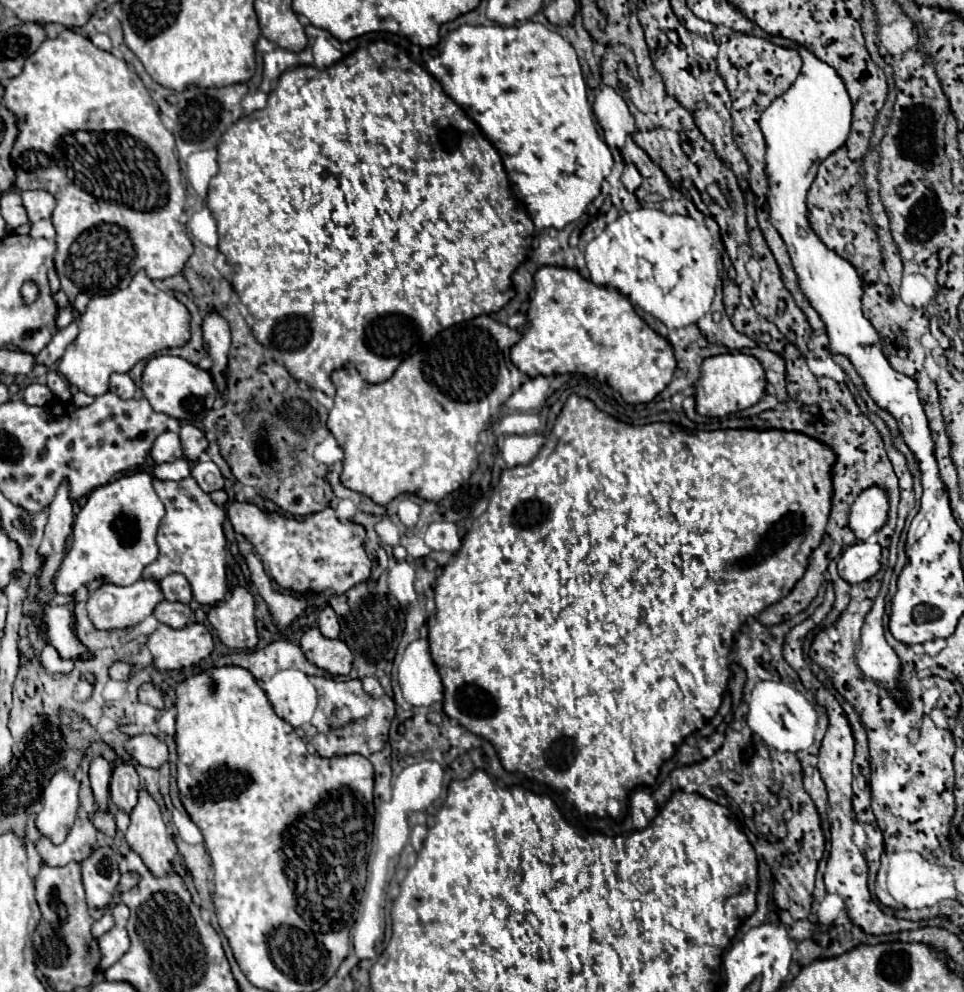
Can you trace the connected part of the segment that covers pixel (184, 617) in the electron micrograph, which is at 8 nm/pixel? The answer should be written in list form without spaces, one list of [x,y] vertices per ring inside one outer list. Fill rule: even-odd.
[[[161,601],[157,607],[155,607],[155,613],[153,613],[161,623],[169,625],[169,627],[185,627],[193,615],[193,611],[189,609],[189,605],[185,603],[179,603],[179,601]]]

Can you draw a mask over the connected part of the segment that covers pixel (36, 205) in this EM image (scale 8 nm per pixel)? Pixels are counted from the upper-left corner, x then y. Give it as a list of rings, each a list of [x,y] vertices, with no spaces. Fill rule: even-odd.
[[[35,189],[35,191],[23,191],[21,195],[31,223],[39,219],[51,219],[51,213],[55,209],[55,197],[49,191]]]

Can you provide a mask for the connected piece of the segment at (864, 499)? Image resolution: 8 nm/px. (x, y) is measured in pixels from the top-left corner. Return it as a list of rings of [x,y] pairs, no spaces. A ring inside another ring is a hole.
[[[873,485],[861,491],[857,501],[853,503],[849,527],[857,535],[857,539],[867,541],[887,523],[887,513],[889,513],[889,495],[883,487]]]

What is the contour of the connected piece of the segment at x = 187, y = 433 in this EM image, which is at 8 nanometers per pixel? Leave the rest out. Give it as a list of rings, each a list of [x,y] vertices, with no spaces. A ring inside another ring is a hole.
[[[185,423],[181,425],[181,431],[179,431],[179,437],[181,437],[181,443],[183,443],[183,449],[185,449],[185,455],[189,461],[197,461],[199,455],[207,449],[209,441],[205,437],[205,433],[191,425],[191,423]]]

